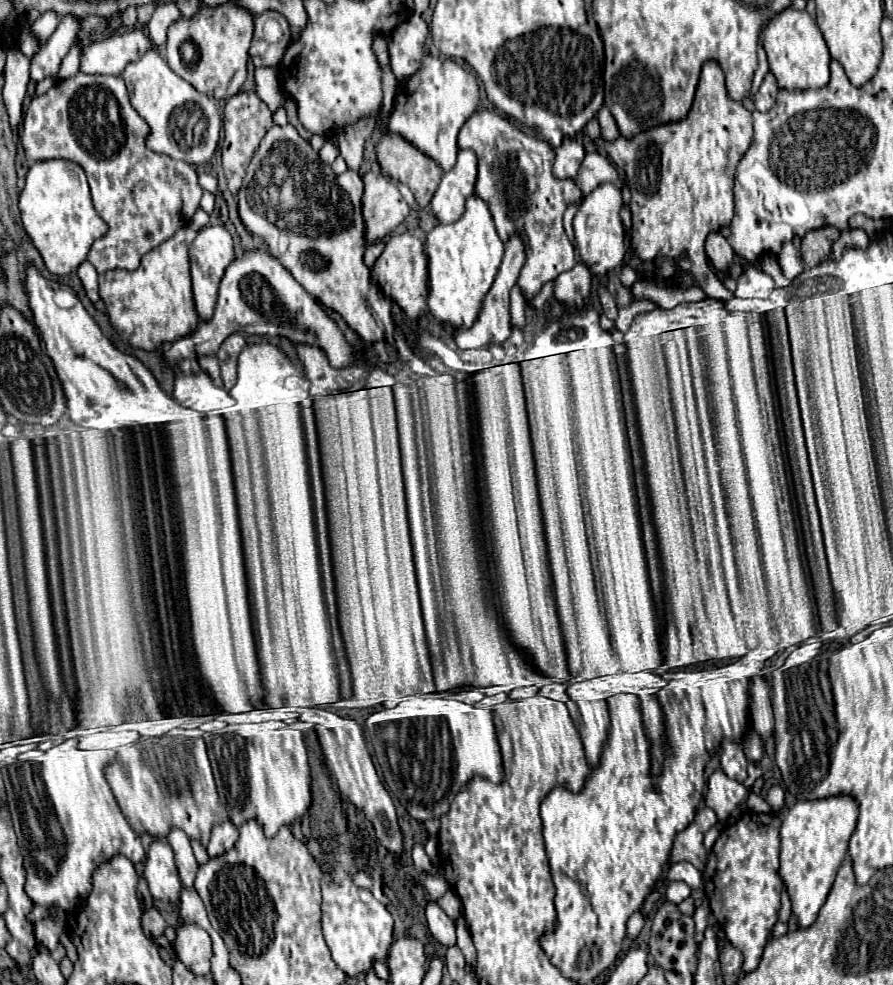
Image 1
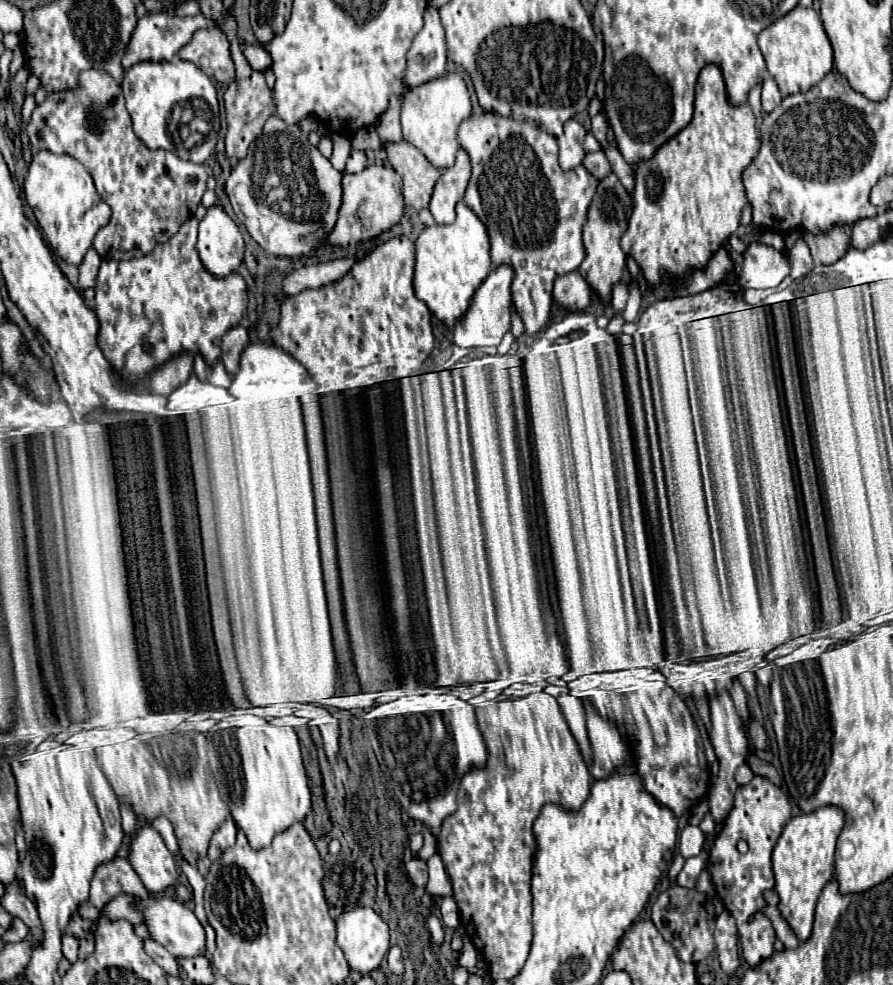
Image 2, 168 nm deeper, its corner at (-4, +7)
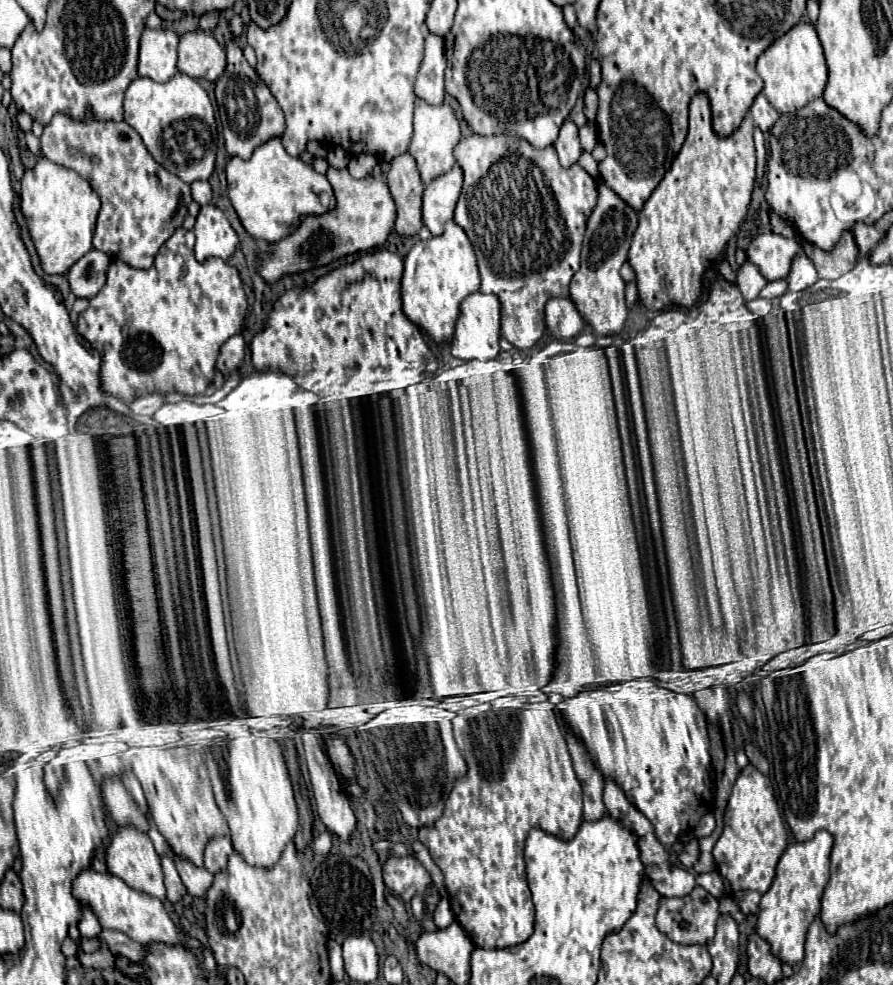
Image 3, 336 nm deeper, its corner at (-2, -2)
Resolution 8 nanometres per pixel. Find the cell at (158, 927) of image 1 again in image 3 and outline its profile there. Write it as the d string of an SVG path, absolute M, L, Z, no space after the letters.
M92 908L84 910L84 918L78 922L78 930L84 938L98 938L102 932L102 924Z

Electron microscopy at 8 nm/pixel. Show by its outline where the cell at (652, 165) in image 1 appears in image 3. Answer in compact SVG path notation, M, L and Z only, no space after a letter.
M698 92L690 102L690 130L682 150L664 174L652 196L638 212L638 228L632 236L628 262L636 272L638 296L650 310L664 310L666 306L692 306L700 298L702 276L706 268L720 258L726 242L740 230L746 218L754 180L756 180L756 150L752 140L752 118L746 116L738 130L730 136L718 136L712 128L710 100L704 92Z

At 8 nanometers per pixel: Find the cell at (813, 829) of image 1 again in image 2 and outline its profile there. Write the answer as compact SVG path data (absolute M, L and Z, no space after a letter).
M820 807L814 813L792 817L772 853L776 887L774 891L780 895L780 915L792 927L798 941L806 941L812 933L814 909L816 901L824 889L824 885L832 879L834 873L834 849L836 839L844 827L844 813L838 807Z

